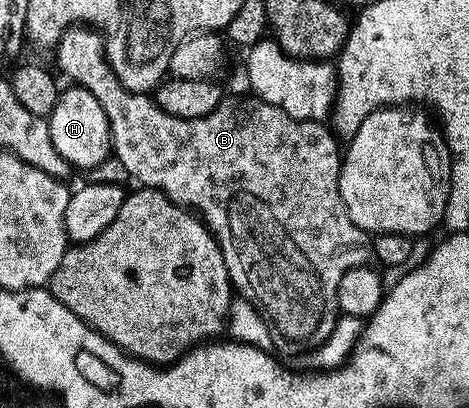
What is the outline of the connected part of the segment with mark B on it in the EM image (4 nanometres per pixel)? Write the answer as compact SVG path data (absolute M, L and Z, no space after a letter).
M87 25L69 27L68 30L64 31L62 37L56 42L54 54L56 54L57 67L55 67L55 70L61 76L64 74L66 78L72 79L68 81L71 81L75 86L89 90L94 95L95 100L102 105L102 109L105 110L106 121L109 122L111 154L118 161L122 161L129 180L135 181L137 179L137 184L140 187L152 187L155 191L162 192L163 195L170 197L180 206L191 208L195 214L204 220L204 224L208 226L208 230L211 231L212 236L216 238L222 249L222 257L226 261L226 269L228 276L232 278L233 288L243 298L255 303L259 308L260 316L264 318L270 329L273 348L277 352L285 351L288 355L296 355L299 351L306 350L307 347L316 347L319 343L326 342L336 331L336 319L338 320L340 309L338 305L338 285L342 281L342 276L350 269L365 266L370 259L369 232L363 231L358 225L354 225L354 221L342 201L342 193L340 192L342 147L337 136L323 122L315 119L296 120L280 107L268 104L266 101L248 93L236 95L233 99L221 98L220 104L210 113L206 113L206 117L198 117L197 119L170 117L170 113L161 109L151 94L131 91L126 89L126 85L122 85L122 81L118 81L118 77L112 66L108 64L108 58L104 52L103 35Z

